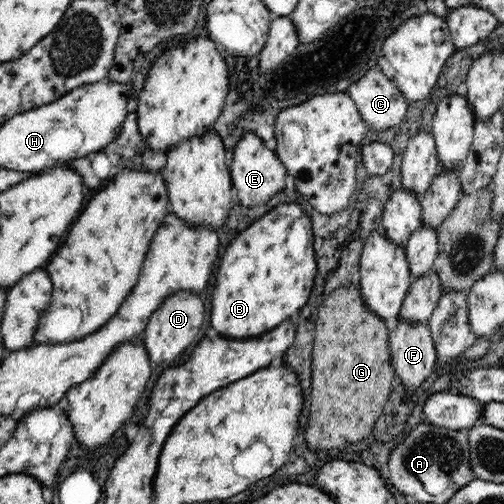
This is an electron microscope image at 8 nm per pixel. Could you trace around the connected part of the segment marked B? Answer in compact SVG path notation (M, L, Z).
M292 201L276 206L260 220L254 221L248 230L243 230L236 236L226 248L226 254L220 256L210 310L210 324L216 336L238 340L260 336L270 332L286 319L298 316L300 308L308 302L316 278L316 260L312 248L312 224L304 213L304 206L300 206L300 202Z

